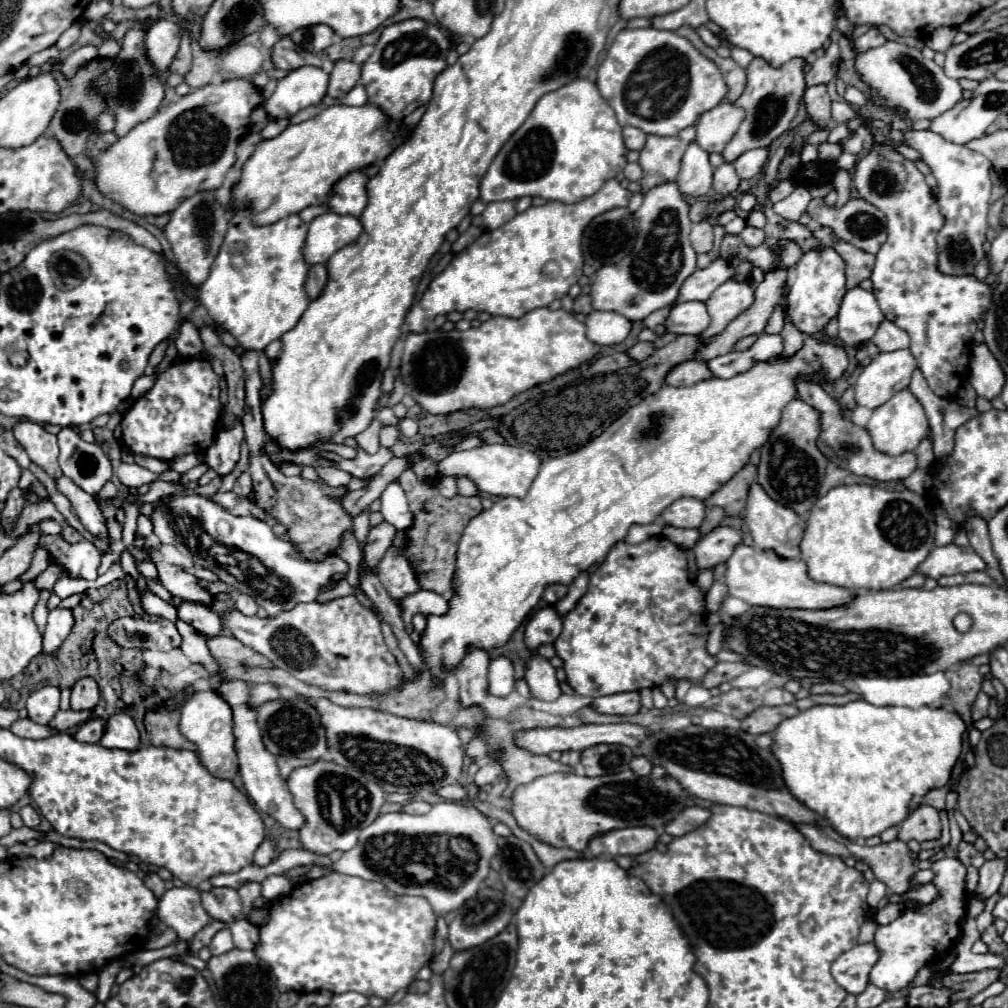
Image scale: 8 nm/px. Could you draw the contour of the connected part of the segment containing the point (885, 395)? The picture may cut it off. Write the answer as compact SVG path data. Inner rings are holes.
M908 349L880 353L866 365L854 385L856 403L868 409L884 405L894 393L908 387L916 359Z

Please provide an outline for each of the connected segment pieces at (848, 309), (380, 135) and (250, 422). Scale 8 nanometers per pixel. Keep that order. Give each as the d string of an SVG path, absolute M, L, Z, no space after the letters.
M854 287L846 293L838 311L838 337L846 347L858 347L872 339L882 321L884 315L876 297L862 287Z
M376 105L326 107L314 119L288 125L274 139L262 139L256 145L242 167L238 183L232 187L228 211L250 209L254 225L270 225L310 205L322 205L336 179L384 159L406 135L404 129L392 131L388 117Z
M244 351L240 355L242 367L246 373L244 389L246 389L246 407L242 415L242 427L246 433L246 443L250 449L250 477L252 477L252 491L256 505L262 507L270 517L286 527L286 533L294 547L314 563L320 563L336 553L338 545L342 543L344 531L352 531L352 517L344 511L342 503L338 501L348 493L346 487L330 487L324 479L308 481L304 477L286 477L276 469L276 465L262 453L262 445L266 441L262 419L260 419L260 387L262 379L258 373L258 351Z

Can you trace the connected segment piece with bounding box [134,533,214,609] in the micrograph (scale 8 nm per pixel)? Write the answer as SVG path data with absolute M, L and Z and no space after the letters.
M136 533L136 537L134 537L134 545L136 545L138 549L146 549L146 551L148 551L152 563L154 563L156 569L158 569L158 581L160 581L174 597L180 597L182 601L200 603L200 605L212 609L212 605L214 605L214 595L200 585L200 579L198 579L196 575L184 571L184 567L180 567L180 565L166 563L164 557L162 557L162 551L156 549L156 547L152 547L152 545L148 543L148 539L140 537L138 533Z

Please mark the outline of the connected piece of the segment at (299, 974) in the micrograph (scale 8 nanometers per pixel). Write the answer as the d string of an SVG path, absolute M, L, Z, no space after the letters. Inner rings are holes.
M328 873L320 879L304 881L294 887L294 893L270 903L270 919L260 925L260 939L254 953L260 961L266 961L278 983L278 991L332 991L346 993L356 991L362 995L376 995L382 999L394 997L400 989L406 989L416 973L426 967L434 957L436 915L426 899L392 895L382 883L366 881L344 873Z

